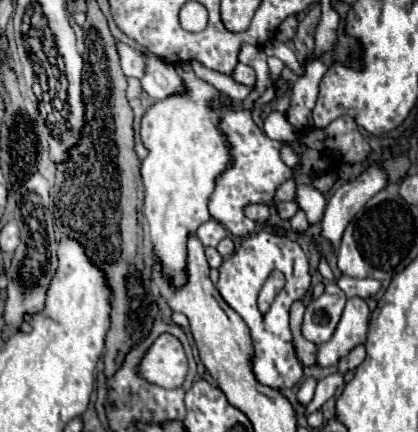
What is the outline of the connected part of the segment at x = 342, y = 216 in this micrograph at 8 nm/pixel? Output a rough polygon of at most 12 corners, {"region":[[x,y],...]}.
{"region":[[369,166],[327,200],[321,238],[337,252],[343,230],[365,202],[387,186]]}

